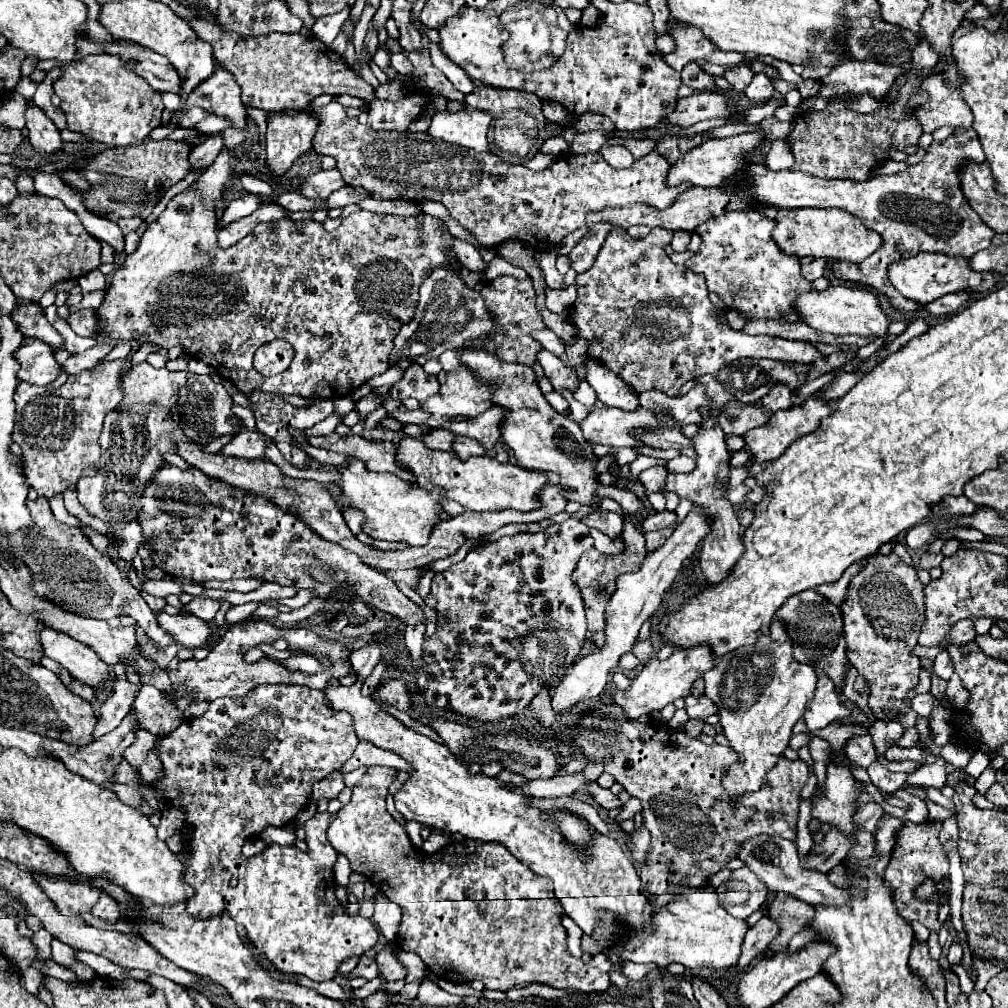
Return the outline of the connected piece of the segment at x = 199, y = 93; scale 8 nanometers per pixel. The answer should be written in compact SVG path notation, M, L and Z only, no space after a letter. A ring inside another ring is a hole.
M217 66L217 70L207 82L199 84L199 88L189 94L187 108L195 106L207 110L209 114L227 118L233 128L245 128L247 124L245 106L241 102L241 90L235 78L227 70L221 70L221 66Z

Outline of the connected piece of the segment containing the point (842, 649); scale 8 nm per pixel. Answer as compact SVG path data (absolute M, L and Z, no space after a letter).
M803 590L787 598L777 610L775 618L783 622L787 636L791 636L793 658L797 662L815 666L815 670L827 670L827 676L835 682L835 690L839 690L841 696L847 674L847 642L843 638L843 616L839 606L831 604L815 590Z

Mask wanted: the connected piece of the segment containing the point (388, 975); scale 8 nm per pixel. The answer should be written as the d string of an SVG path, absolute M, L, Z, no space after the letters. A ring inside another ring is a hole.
M387 944L379 954L377 954L377 964L379 964L379 974L385 976L387 982L401 980L407 976L407 968L397 962L397 958L391 952L391 944Z

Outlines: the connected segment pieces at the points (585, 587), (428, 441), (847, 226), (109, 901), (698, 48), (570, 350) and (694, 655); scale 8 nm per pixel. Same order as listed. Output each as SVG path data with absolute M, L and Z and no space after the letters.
M623 518L623 538L625 538L625 550L617 556L609 556L609 554L601 554L599 550L587 550L579 562L577 568L573 572L573 582L579 586L581 596L583 596L583 604L585 604L585 612L587 612L587 624L589 630L603 630L605 628L605 606L611 598L611 592L615 590L615 580L619 574L635 572L640 568L642 560L647 554L645 548L645 538L643 534L635 528L635 524L631 522L631 518Z
M441 428L441 430L429 430L423 438L421 438L421 442L427 446L427 448L431 448L431 450L451 450L451 442L455 440L455 436L449 432L449 430L445 430L445 428Z
M755 204L753 210L761 212L763 216L777 222L773 230L775 244L797 258L815 256L815 258L829 258L829 260L847 260L847 262L863 262L871 256L879 246L881 238L873 230L865 228L859 218L847 214L839 208L775 208L775 206L759 206Z
M101 894L99 902L93 906L91 914L95 918L101 918L101 920L107 920L107 922L117 922L121 912L119 912L119 904L109 896L109 894Z
M671 22L669 34L677 42L677 50L669 54L669 66L673 70L681 70L687 62L697 62L697 60L707 60L719 66L735 66L735 64L749 66L749 60L743 54L731 54L719 50L713 42L709 42L699 30L691 26L679 26Z
M572 338L566 343L567 367L573 368L586 360L587 341L582 338Z
M695 646L687 650L675 650L667 660L651 658L645 662L643 670L631 680L627 690L615 690L613 702L623 708L625 716L629 720L637 720L643 714L649 714L653 710L661 710L675 698L685 698L691 692L691 682L695 678L703 676L703 670L709 670L715 666L715 658L711 656L711 650L707 646Z

